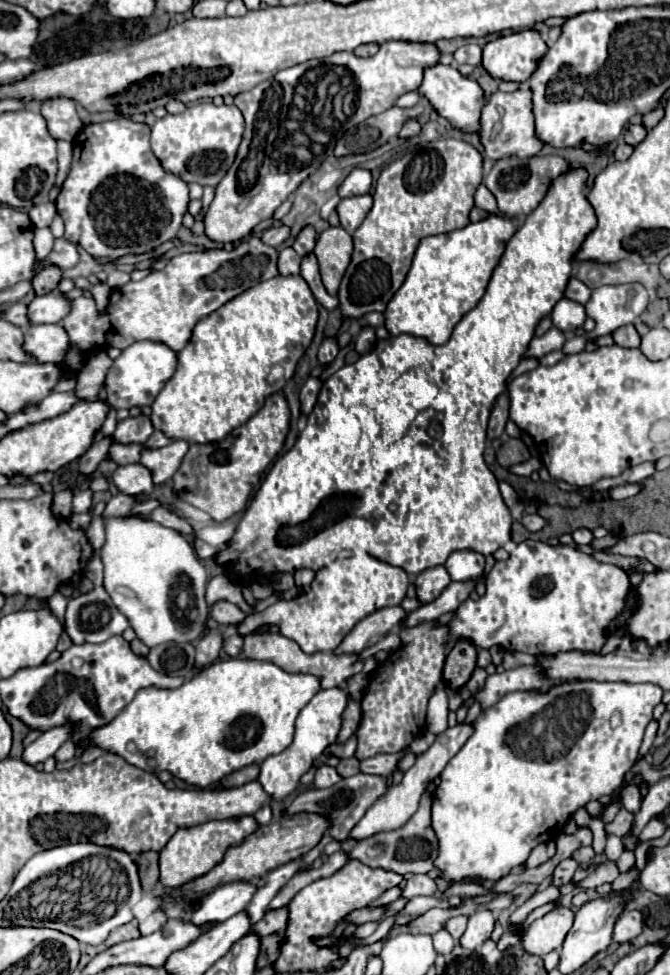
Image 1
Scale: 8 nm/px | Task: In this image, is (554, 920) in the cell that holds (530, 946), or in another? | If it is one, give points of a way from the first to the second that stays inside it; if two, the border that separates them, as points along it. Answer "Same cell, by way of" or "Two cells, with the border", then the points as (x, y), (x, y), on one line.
Same cell, by way of (545, 933)

